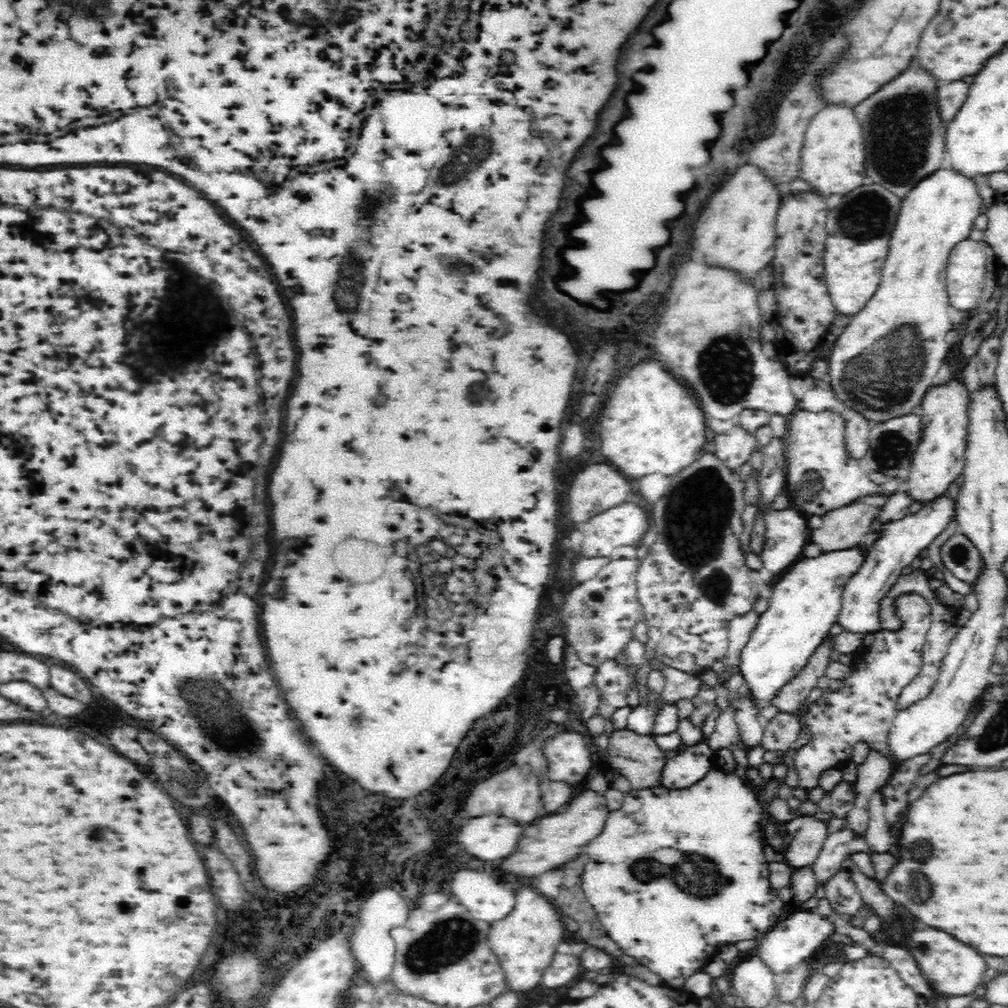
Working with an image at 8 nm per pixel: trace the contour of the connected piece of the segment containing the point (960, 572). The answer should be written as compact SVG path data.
M958 531L942 545L941 560L956 578L971 585L984 567L982 555L976 545L964 533Z

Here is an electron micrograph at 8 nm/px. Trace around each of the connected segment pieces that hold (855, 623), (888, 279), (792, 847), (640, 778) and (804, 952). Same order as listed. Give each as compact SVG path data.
M940 496L940 499L935 500L934 503L927 504L918 512L907 514L902 520L896 520L896 522L884 524L881 527L883 529L883 535L880 536L880 540L876 540L871 551L868 552L866 562L864 562L863 566L860 567L860 570L855 575L851 575L843 590L842 610L836 621L836 624L840 628L850 630L853 633L876 633L882 630L880 626L880 606L882 606L882 598L894 588L894 584L898 582L898 578L902 575L902 568L910 566L916 560L916 556L921 555L923 551L928 549L928 546L934 542L934 539L938 538L946 530L949 522L954 518L954 504L955 501L951 500L951 498Z
M945 165L904 198L906 202L902 204L896 228L890 236L890 250L884 259L882 284L864 309L855 314L844 332L837 336L830 350L827 379L831 381L836 398L871 424L906 416L920 406L928 388L933 386L933 378L945 363L949 351L946 334L953 325L947 310L950 304L946 294L947 264L954 246L969 239L974 220L984 209L979 189L980 185L974 180L952 172Z
M800 814L784 824L788 844L781 855L793 870L812 866L830 833L825 821Z
M628 728L615 730L608 740L608 750L604 757L608 765L630 782L632 789L648 789L661 787L662 772L666 766L667 758L664 751L653 741L651 735L641 735Z
M798 909L785 920L778 921L768 932L761 935L757 939L758 944L752 954L756 954L772 971L772 974L779 977L804 962L834 932L833 924L825 916L811 910Z

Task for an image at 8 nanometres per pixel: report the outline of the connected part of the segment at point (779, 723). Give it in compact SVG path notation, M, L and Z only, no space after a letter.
M780 715L769 720L758 743L764 750L788 750L802 734L802 724L795 715Z

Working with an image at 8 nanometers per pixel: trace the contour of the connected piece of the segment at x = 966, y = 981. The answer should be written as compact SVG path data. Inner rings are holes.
M930 926L924 930L916 930L910 936L908 948L910 948L911 955L916 959L922 971L922 977L927 978L935 992L964 996L980 991L985 984L987 964L982 955L978 954L974 948L958 942L948 932L940 932L940 930L930 928Z

